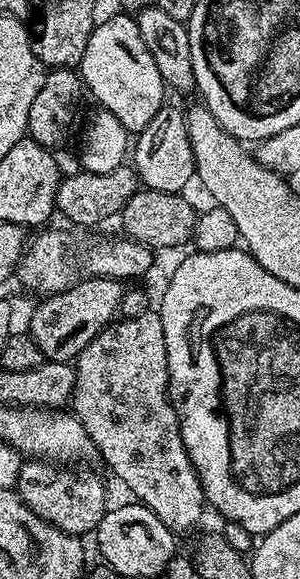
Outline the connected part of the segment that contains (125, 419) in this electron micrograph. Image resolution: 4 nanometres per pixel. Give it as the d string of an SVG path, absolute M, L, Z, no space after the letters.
M149 309L141 313L140 316L130 317L123 321L116 321L105 327L104 331L98 333L98 337L94 337L94 341L90 341L90 345L86 345L86 349L82 349L82 353L74 360L74 370L76 373L76 384L72 390L70 407L76 418L80 420L80 423L86 429L86 433L90 433L90 441L94 441L94 445L96 446L96 455L99 458L104 458L105 465L132 490L131 498L148 507L173 533L190 530L203 517L204 507L206 511L206 500L198 473L194 469L194 465L182 445L182 433L180 432L180 422L176 416L176 410L173 409L172 403L168 399L166 337L162 333L162 321L160 320L159 314L155 310Z

